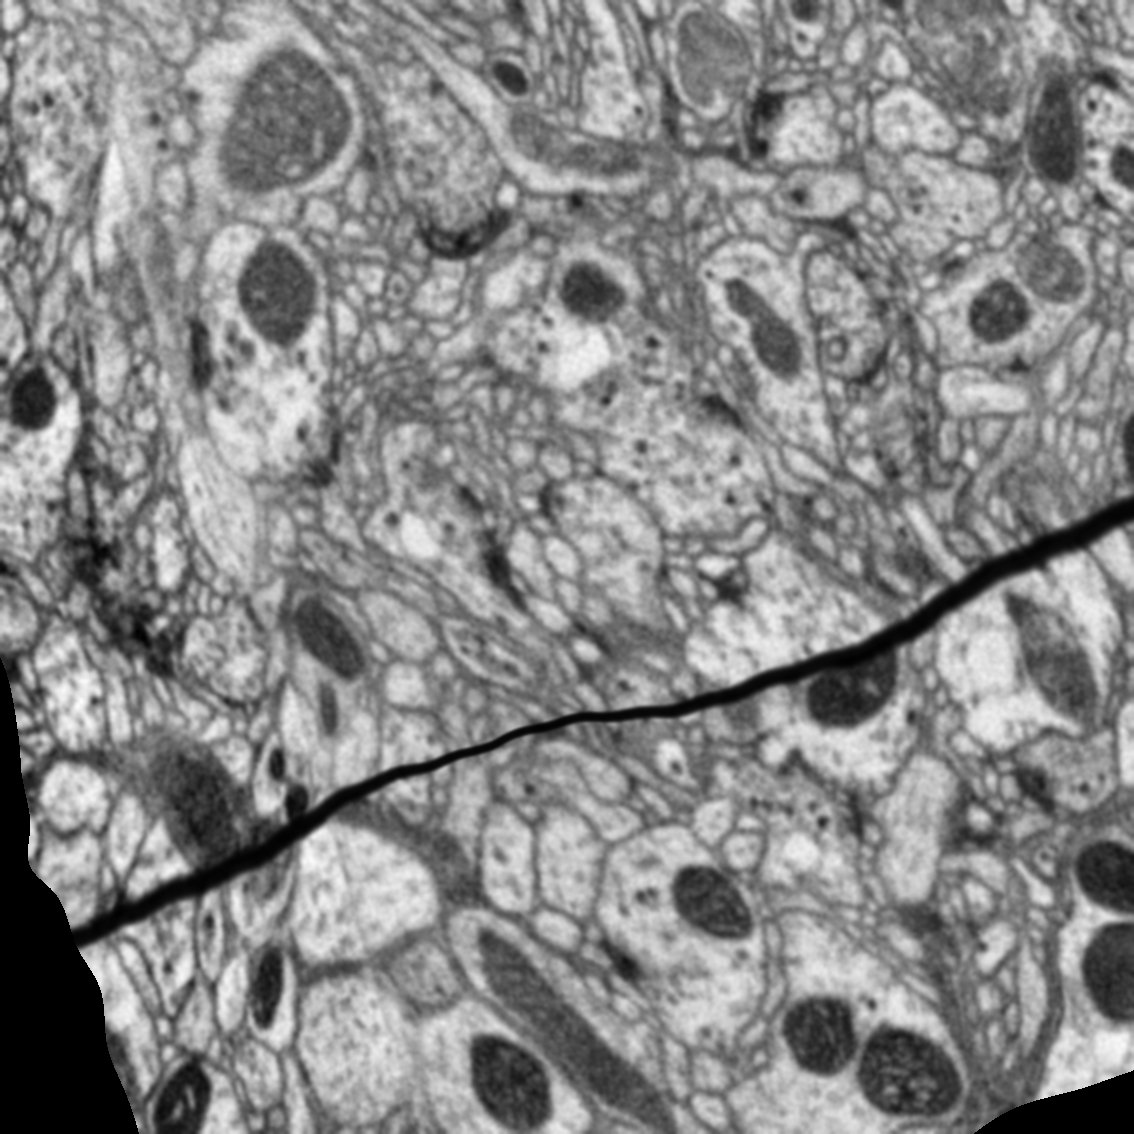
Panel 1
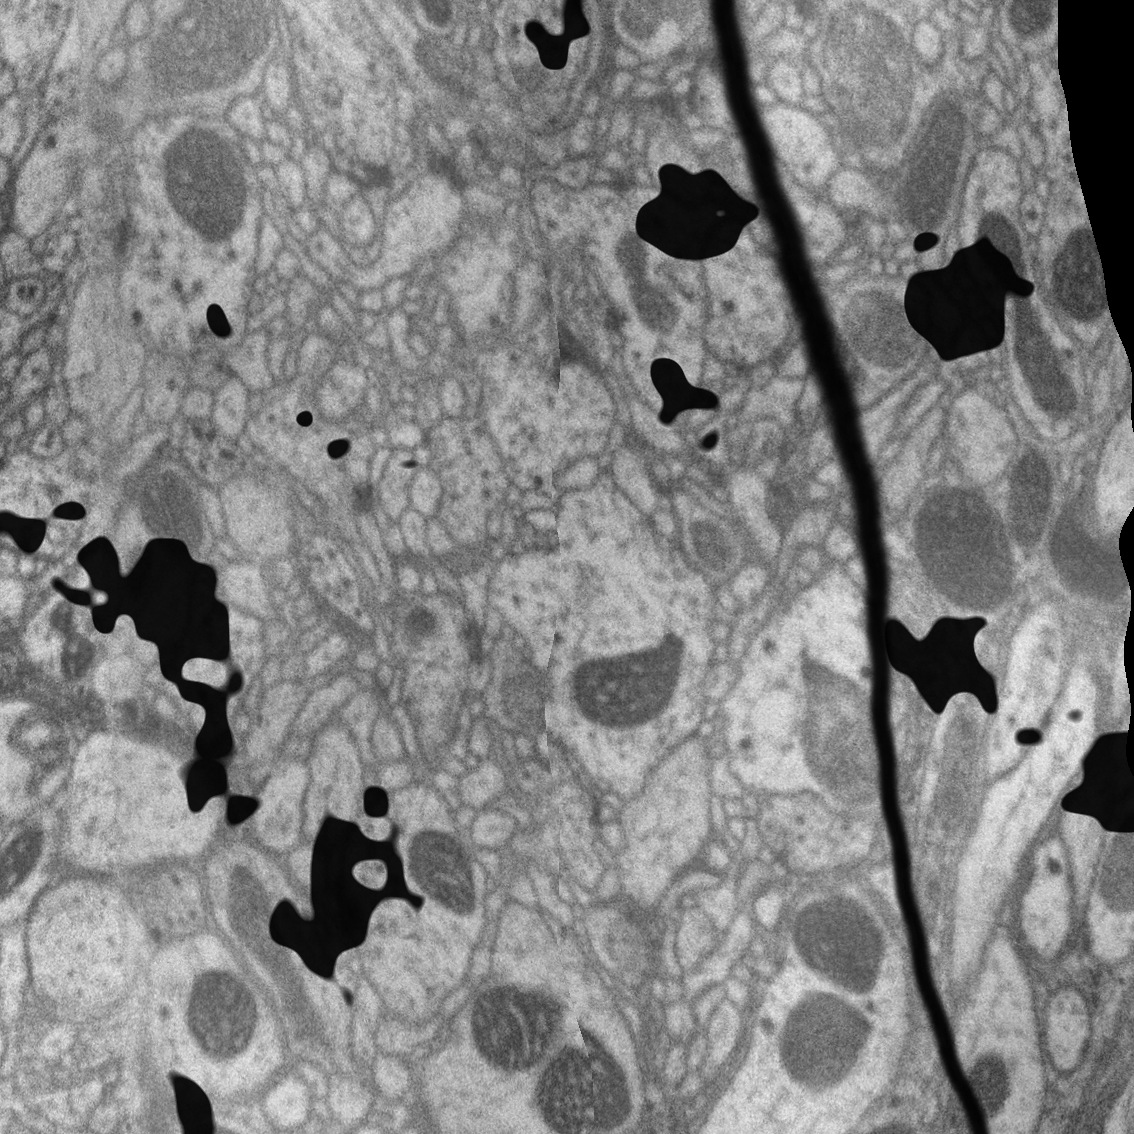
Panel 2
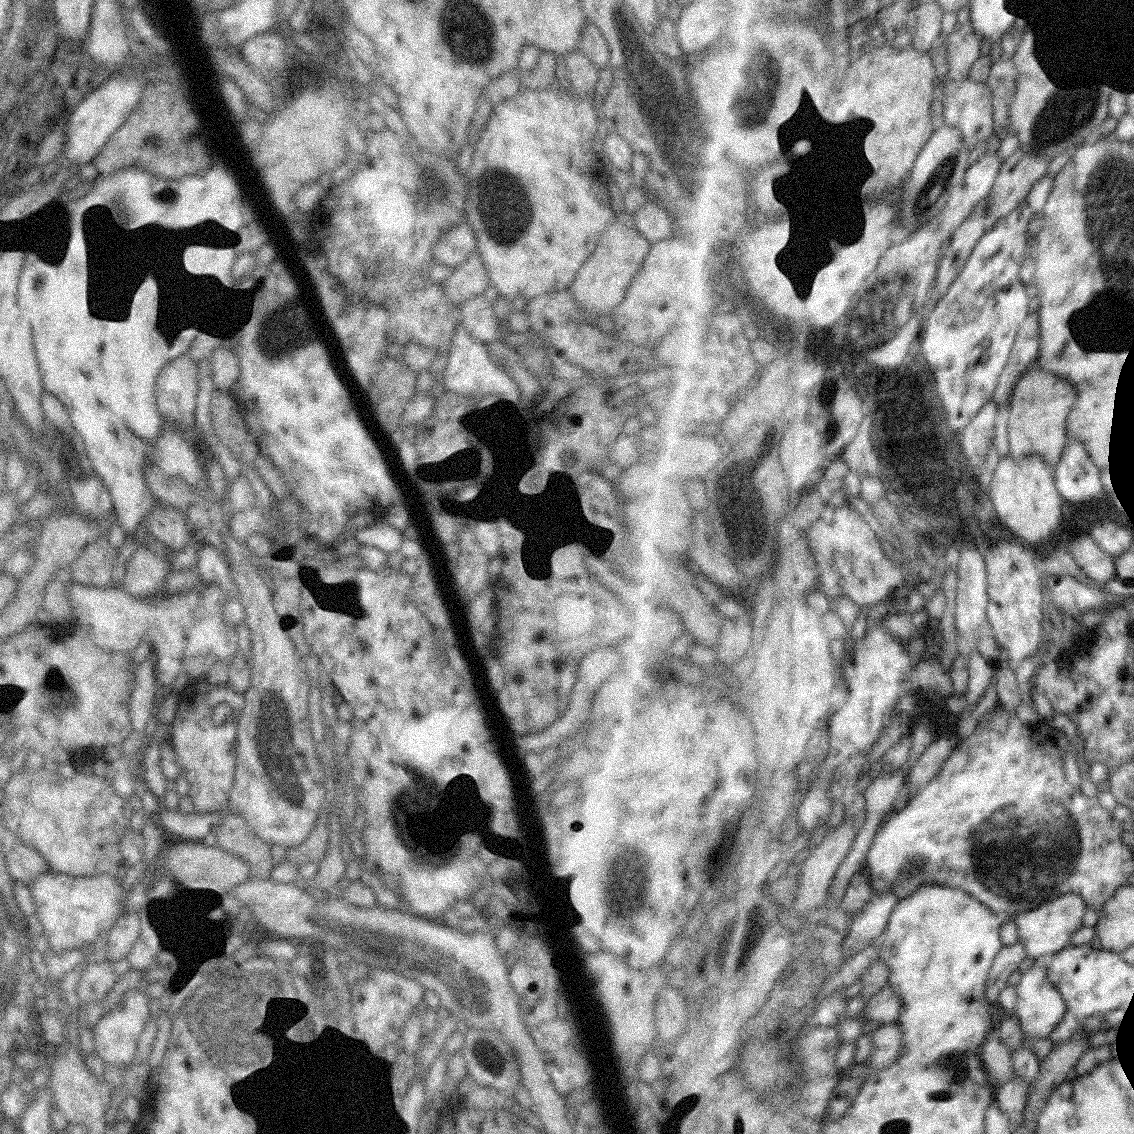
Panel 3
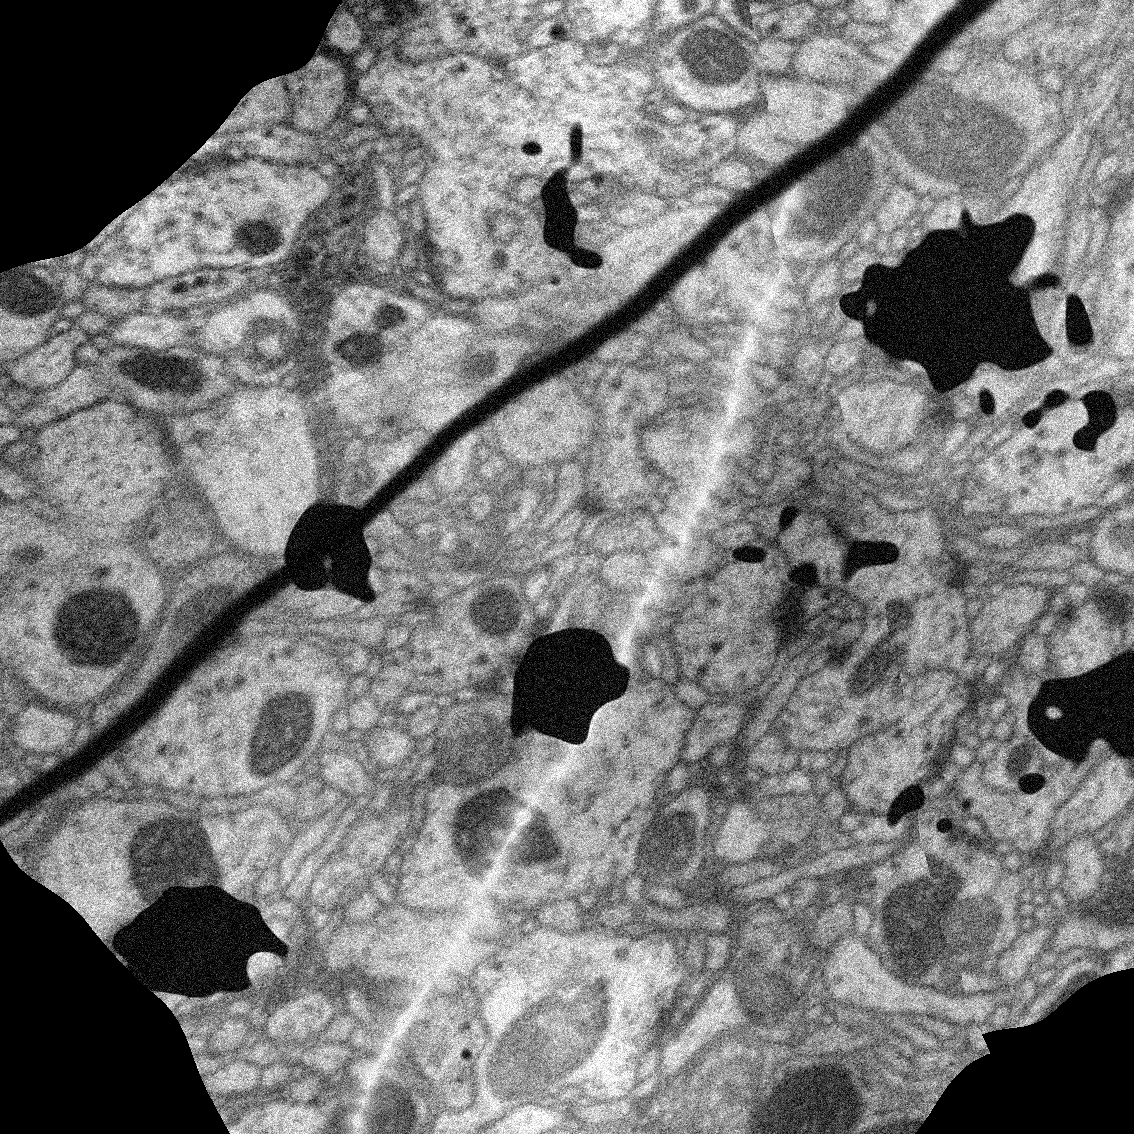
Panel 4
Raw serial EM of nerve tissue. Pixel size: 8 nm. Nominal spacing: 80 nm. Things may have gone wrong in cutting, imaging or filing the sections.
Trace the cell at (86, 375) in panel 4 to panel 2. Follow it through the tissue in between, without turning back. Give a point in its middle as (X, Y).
(10, 976)

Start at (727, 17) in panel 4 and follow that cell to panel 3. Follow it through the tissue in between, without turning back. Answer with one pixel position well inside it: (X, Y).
(918, 1123)

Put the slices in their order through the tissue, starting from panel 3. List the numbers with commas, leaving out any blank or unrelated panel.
3, 1, 2, 4

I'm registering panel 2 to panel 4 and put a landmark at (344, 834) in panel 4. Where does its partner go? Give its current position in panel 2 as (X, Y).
(553, 854)

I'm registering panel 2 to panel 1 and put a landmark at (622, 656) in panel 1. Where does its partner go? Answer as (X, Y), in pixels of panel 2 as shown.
(436, 588)

